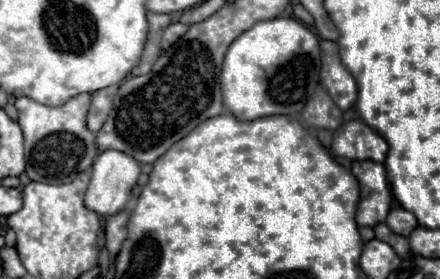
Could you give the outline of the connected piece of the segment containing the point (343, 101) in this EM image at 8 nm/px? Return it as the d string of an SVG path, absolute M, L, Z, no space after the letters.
M320 40L320 48L322 48L322 56L324 56L320 82L328 90L330 98L336 102L336 106L342 110L348 110L356 102L356 94L358 94L356 82L354 82L352 74L342 66L336 42Z

